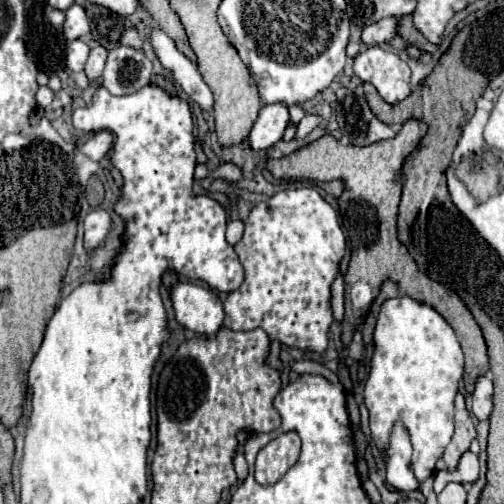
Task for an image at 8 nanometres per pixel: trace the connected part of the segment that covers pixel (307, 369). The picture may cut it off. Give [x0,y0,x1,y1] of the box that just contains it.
[292,361,338,381]

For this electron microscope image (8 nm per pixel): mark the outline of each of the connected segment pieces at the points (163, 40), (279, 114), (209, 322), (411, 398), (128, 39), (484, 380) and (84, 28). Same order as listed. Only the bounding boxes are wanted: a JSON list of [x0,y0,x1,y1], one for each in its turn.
[[150,27,214,111],[246,103,288,151],[170,281,224,335],[364,295,464,483],[120,27,142,49],[472,373,492,420],[62,3,90,41]]

